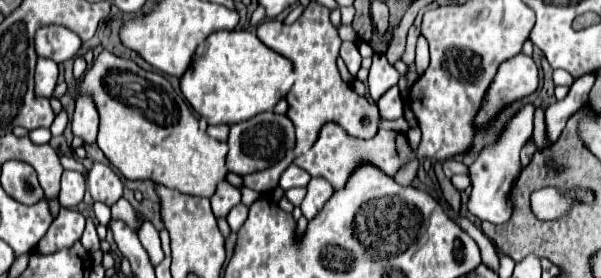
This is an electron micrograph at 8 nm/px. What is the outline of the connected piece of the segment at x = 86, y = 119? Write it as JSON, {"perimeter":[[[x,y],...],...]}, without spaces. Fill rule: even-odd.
{"perimeter":[[[77,99],[77,107],[71,119],[71,131],[75,137],[83,139],[83,145],[95,143],[99,127],[99,115],[95,111],[95,105],[91,99]]]}

